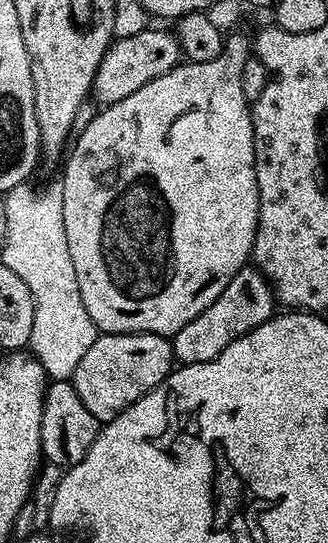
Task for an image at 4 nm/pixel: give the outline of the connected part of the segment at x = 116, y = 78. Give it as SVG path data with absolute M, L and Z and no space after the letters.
M149 28L137 32L134 36L116 38L102 56L102 64L98 64L98 72L92 82L92 94L100 104L113 106L118 100L126 100L126 96L138 92L142 84L158 80L158 76L170 72L175 66L179 66L181 61L180 42L171 29Z

